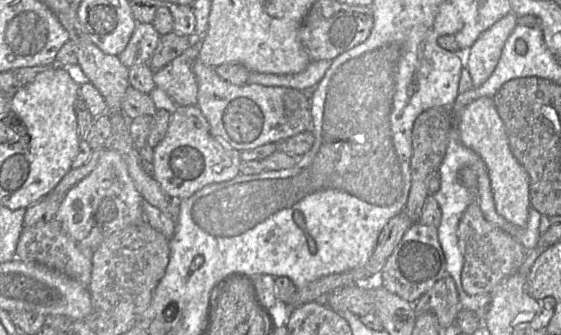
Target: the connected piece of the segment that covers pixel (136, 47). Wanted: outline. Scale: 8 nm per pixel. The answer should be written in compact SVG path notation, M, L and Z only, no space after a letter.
M138 22L126 48L118 55L127 68L136 64L148 64L160 38L151 23Z

